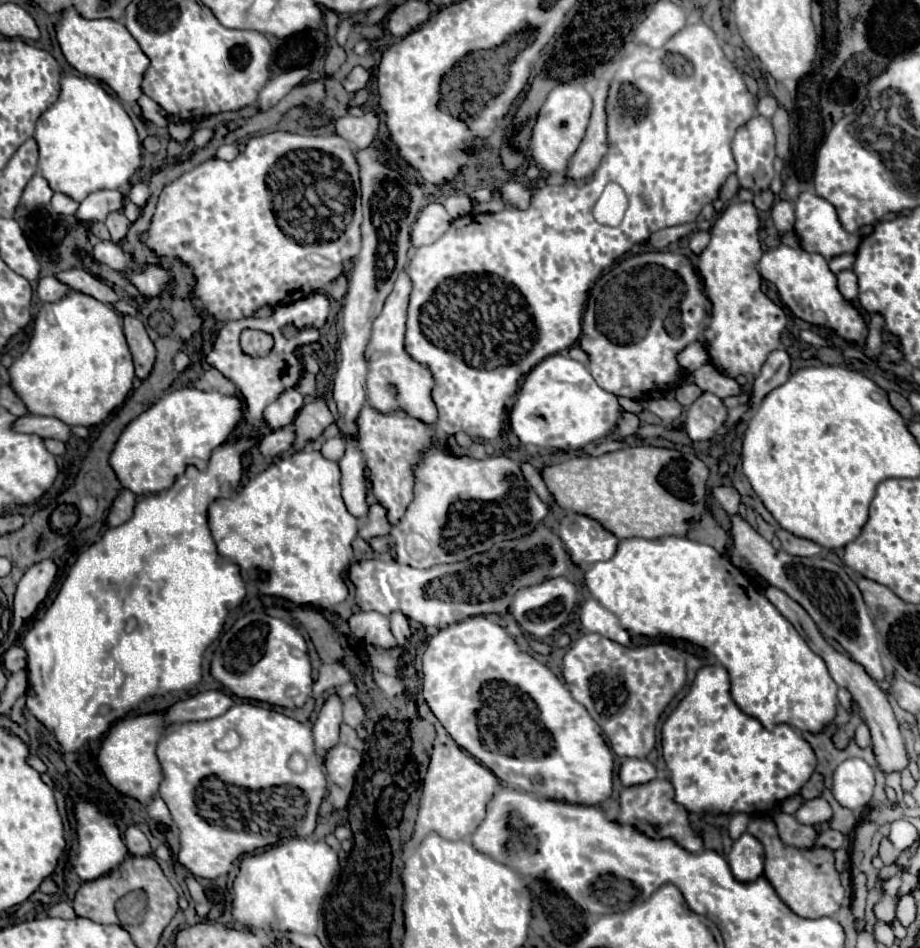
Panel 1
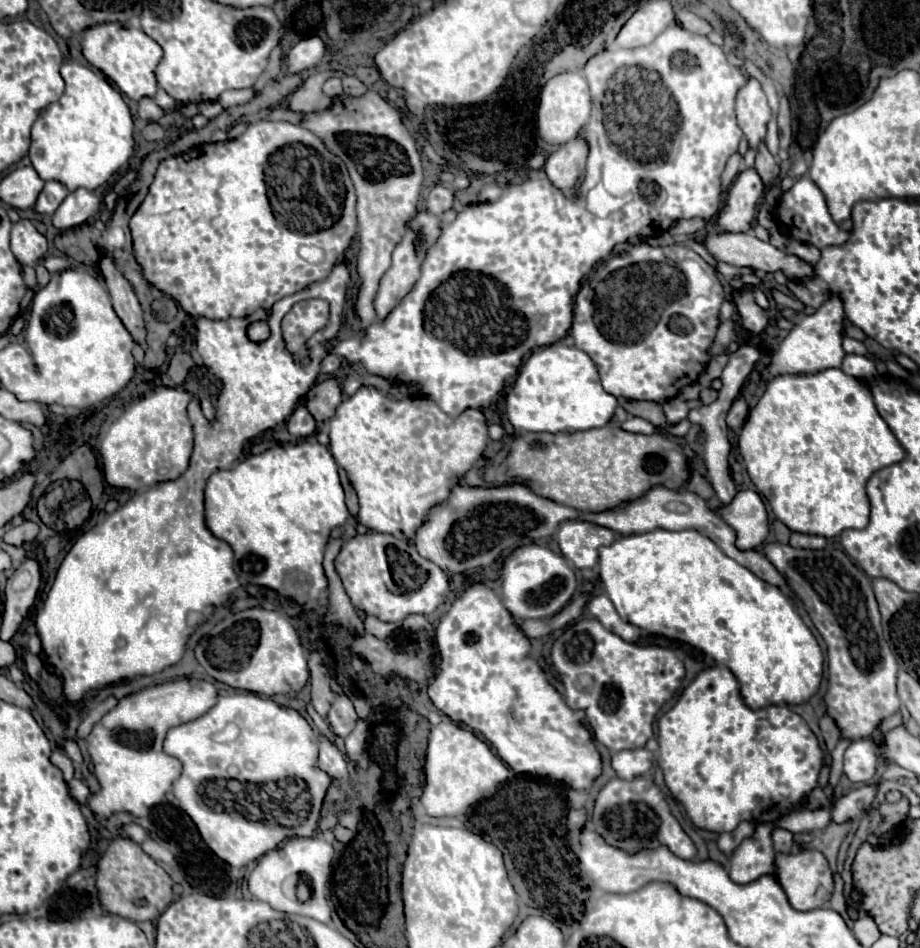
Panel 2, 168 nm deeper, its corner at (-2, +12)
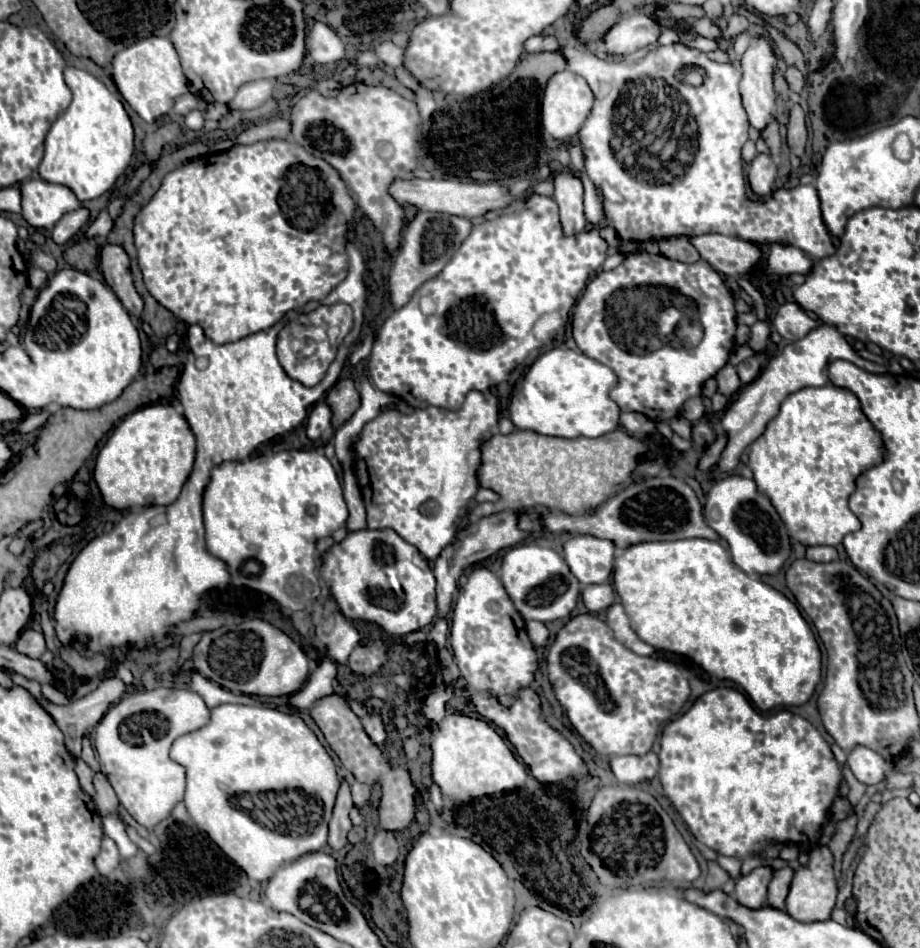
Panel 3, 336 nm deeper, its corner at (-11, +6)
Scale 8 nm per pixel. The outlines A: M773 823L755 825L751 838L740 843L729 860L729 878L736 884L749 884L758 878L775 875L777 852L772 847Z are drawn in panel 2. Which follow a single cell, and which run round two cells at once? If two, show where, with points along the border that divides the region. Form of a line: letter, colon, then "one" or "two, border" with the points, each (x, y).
A: one

